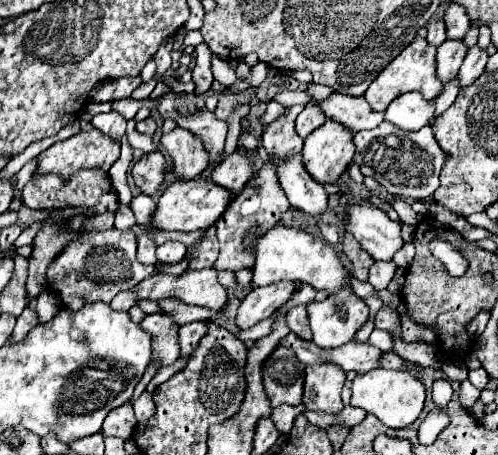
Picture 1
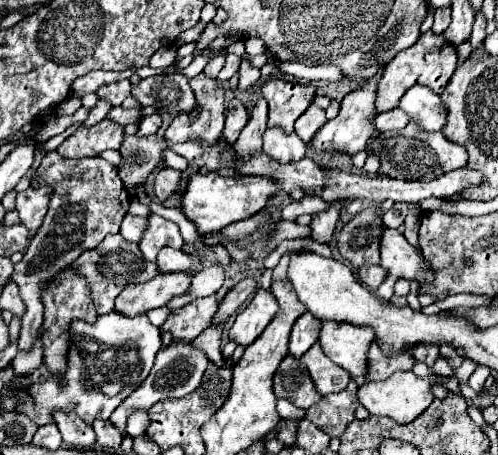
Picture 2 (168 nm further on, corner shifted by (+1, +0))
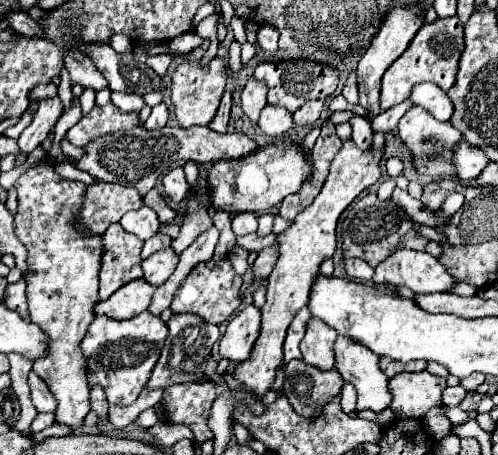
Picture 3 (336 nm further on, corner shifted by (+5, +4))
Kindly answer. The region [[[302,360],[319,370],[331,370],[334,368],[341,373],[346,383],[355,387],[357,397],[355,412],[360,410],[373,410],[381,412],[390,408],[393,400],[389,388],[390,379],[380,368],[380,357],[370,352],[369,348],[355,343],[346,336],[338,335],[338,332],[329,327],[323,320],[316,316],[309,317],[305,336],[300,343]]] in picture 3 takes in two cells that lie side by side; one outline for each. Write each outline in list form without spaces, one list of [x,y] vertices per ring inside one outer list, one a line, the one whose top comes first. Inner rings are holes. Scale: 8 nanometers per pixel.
[[[312,315],[300,343],[302,360],[319,370],[331,370],[335,364],[334,345],[337,338],[338,332],[334,328]]]
[[[338,335],[334,345],[335,364],[334,367],[341,373],[346,383],[355,387],[357,397],[355,412],[360,410],[373,410],[373,412],[381,412],[386,408],[390,408],[393,400],[389,388],[390,379],[380,368],[380,357],[370,352],[369,348],[362,344],[355,343],[346,336]]]

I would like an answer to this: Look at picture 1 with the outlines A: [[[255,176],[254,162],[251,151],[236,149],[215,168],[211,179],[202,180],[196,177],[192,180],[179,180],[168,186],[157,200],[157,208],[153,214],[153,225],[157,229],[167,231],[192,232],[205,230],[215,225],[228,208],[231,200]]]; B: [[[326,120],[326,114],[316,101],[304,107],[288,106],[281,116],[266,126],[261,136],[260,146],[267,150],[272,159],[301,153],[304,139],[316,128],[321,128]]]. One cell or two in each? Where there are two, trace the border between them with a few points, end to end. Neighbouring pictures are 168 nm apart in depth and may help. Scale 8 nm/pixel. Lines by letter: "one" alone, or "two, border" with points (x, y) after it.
A: two, border (210, 179), (223, 186), (236, 193)
B: two, border (303, 107), (294, 121), (295, 131), (303, 139)

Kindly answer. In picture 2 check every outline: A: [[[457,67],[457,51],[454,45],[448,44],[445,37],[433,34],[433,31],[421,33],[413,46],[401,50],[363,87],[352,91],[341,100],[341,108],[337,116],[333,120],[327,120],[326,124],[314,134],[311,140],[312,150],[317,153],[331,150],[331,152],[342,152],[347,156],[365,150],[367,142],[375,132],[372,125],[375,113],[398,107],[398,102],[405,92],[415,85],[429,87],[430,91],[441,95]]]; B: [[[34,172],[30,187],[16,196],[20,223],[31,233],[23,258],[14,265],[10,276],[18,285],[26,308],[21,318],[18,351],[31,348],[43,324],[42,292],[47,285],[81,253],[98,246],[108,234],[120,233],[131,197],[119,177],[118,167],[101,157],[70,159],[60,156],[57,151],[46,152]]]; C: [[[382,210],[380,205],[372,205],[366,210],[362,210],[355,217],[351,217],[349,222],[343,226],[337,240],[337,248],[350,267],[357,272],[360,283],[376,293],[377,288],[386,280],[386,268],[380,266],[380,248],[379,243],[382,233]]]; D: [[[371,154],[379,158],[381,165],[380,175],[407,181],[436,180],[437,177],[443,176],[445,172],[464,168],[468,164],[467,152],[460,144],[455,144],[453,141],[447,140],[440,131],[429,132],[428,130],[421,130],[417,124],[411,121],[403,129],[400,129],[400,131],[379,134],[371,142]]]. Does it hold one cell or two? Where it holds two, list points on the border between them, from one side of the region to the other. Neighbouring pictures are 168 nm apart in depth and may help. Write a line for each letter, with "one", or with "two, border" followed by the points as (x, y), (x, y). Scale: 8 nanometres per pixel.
A: two, border (382, 70), (376, 83), (374, 95), (373, 105), (376, 112)
B: two, border (30, 187), (38, 188), (46, 185), (50, 190), (46, 214), (38, 228), (31, 234)
C: two, border (379, 265), (363, 264), (355, 270)
D: one

